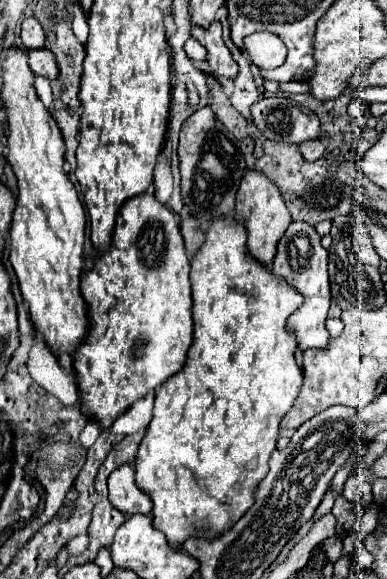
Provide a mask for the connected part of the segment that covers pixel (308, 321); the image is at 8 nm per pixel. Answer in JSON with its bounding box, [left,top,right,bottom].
[270,222,330,350]

